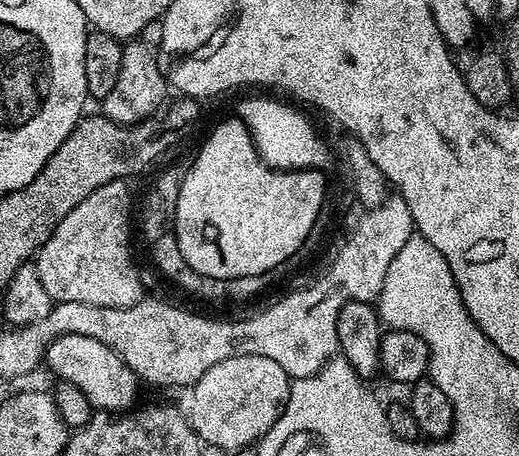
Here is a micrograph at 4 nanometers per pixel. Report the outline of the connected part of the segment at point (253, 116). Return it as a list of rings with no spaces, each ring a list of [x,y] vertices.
[[[251,97],[239,105],[238,120],[247,124],[259,158],[273,169],[317,169],[322,170],[327,161],[327,149],[315,129],[295,109],[270,101],[267,97]]]

